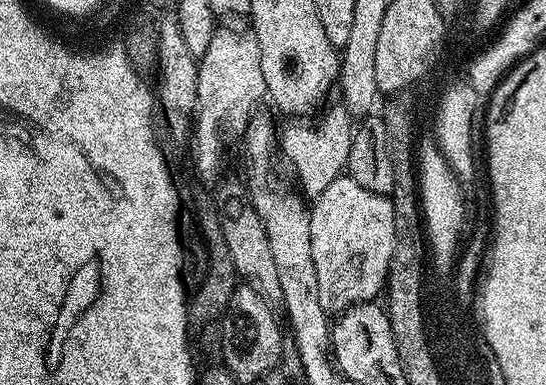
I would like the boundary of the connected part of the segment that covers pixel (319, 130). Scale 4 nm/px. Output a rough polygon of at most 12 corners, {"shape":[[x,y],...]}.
{"shape":[[345,107],[280,131],[301,194],[346,171],[355,128]]}

